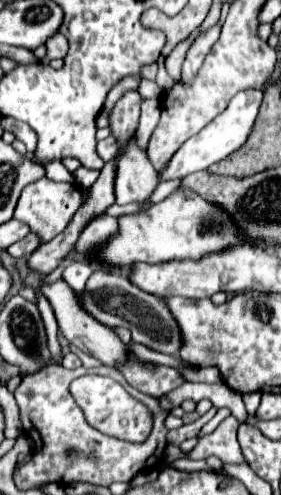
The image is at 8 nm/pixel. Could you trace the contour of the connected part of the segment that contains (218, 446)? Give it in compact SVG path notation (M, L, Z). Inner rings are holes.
M230 415L208 437L198 439L198 445L188 453L180 453L178 447L168 445L164 451L166 461L174 461L174 459L182 459L182 457L184 459L206 459L210 455L216 455L218 459L222 459L222 463L230 463L230 465L246 463L242 457L242 449L238 445L237 430L239 425L237 419ZM232 421L235 421L235 434L232 434Z

